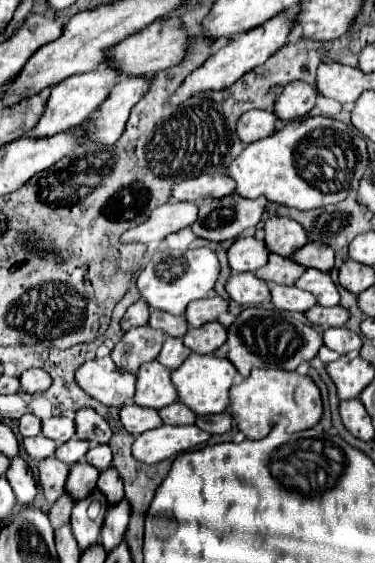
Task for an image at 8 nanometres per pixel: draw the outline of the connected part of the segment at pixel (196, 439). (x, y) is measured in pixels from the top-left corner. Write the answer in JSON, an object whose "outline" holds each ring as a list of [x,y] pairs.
{"outline":[[[162,425],[136,437],[132,455],[142,463],[158,463],[184,453],[210,439],[210,433],[194,425]]]}

